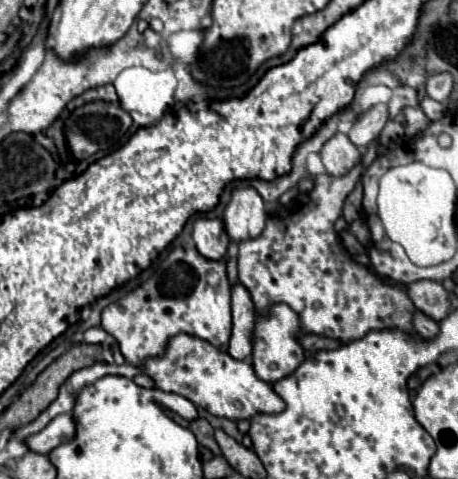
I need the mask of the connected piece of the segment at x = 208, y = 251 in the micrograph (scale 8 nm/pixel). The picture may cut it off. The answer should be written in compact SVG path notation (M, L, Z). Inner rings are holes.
M199 218L193 226L193 242L197 252L207 260L223 260L229 238L223 230L223 220Z

